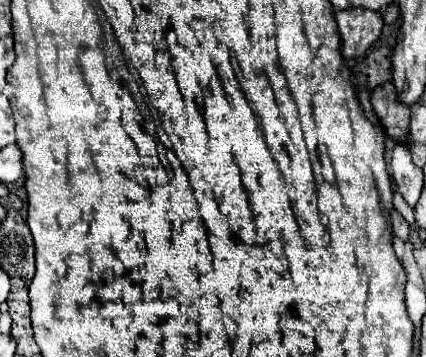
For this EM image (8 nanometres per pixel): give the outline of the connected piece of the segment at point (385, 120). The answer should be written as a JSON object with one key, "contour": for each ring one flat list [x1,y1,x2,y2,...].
{"contour":[[392,83,378,85,370,95,370,103,372,103,382,127,386,129,386,133,396,141,406,143,410,137,408,135,410,107,398,105,398,101,394,101,394,85]]}

